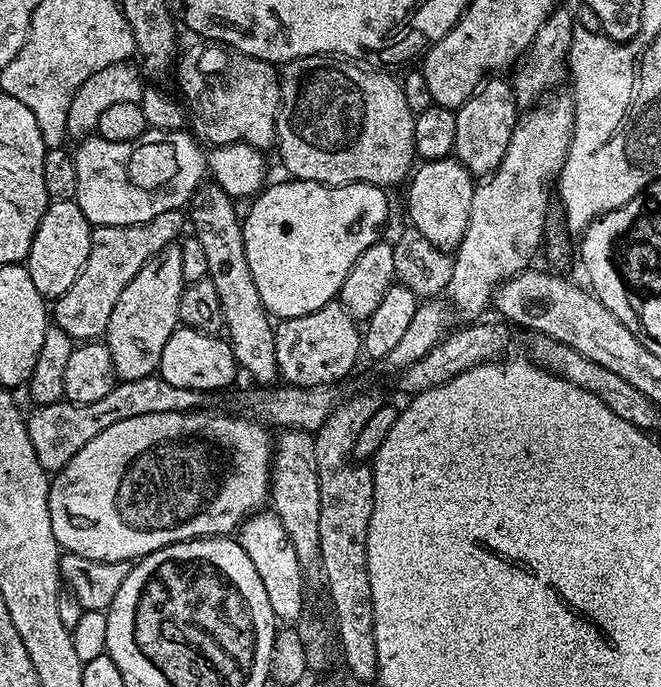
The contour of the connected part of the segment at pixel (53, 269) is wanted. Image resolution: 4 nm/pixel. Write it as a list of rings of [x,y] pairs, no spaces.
[[[53,200],[49,203],[48,209],[42,214],[42,222],[34,234],[34,242],[30,246],[26,261],[30,278],[34,281],[38,294],[42,294],[45,301],[55,302],[59,296],[66,294],[66,290],[70,290],[70,286],[74,286],[74,278],[78,278],[82,266],[86,266],[86,258],[90,254],[92,229],[93,225],[89,224],[86,214],[82,214],[75,200]]]

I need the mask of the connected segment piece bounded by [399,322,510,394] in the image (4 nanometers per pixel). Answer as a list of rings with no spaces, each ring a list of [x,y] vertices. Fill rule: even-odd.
[[[472,322],[464,326],[468,328],[460,328],[457,332],[456,329],[449,331],[439,344],[434,345],[425,356],[418,358],[418,362],[406,366],[406,370],[399,377],[401,390],[408,392],[407,394],[425,392],[450,382],[450,378],[474,366],[499,361],[507,353],[504,351],[508,348],[509,325],[504,322],[499,322],[500,324],[480,323],[484,322]]]

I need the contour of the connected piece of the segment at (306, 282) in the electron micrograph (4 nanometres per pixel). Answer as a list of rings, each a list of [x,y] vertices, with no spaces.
[[[295,178],[271,184],[249,203],[253,204],[242,220],[246,262],[250,262],[250,274],[254,274],[254,286],[258,286],[264,309],[273,317],[289,320],[322,310],[339,297],[342,282],[346,282],[350,266],[358,262],[358,254],[381,239],[380,231],[388,220],[389,193],[377,184],[319,184]]]

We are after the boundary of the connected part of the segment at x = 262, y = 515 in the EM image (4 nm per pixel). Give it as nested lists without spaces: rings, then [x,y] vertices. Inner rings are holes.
[[[261,510],[248,517],[238,529],[238,539],[242,550],[254,562],[254,570],[258,570],[258,578],[262,578],[262,586],[266,586],[266,595],[270,597],[270,610],[274,610],[277,621],[296,622],[304,612],[304,580],[306,574],[298,566],[298,558],[294,554],[294,542],[290,542],[290,534],[276,517],[275,511]]]

